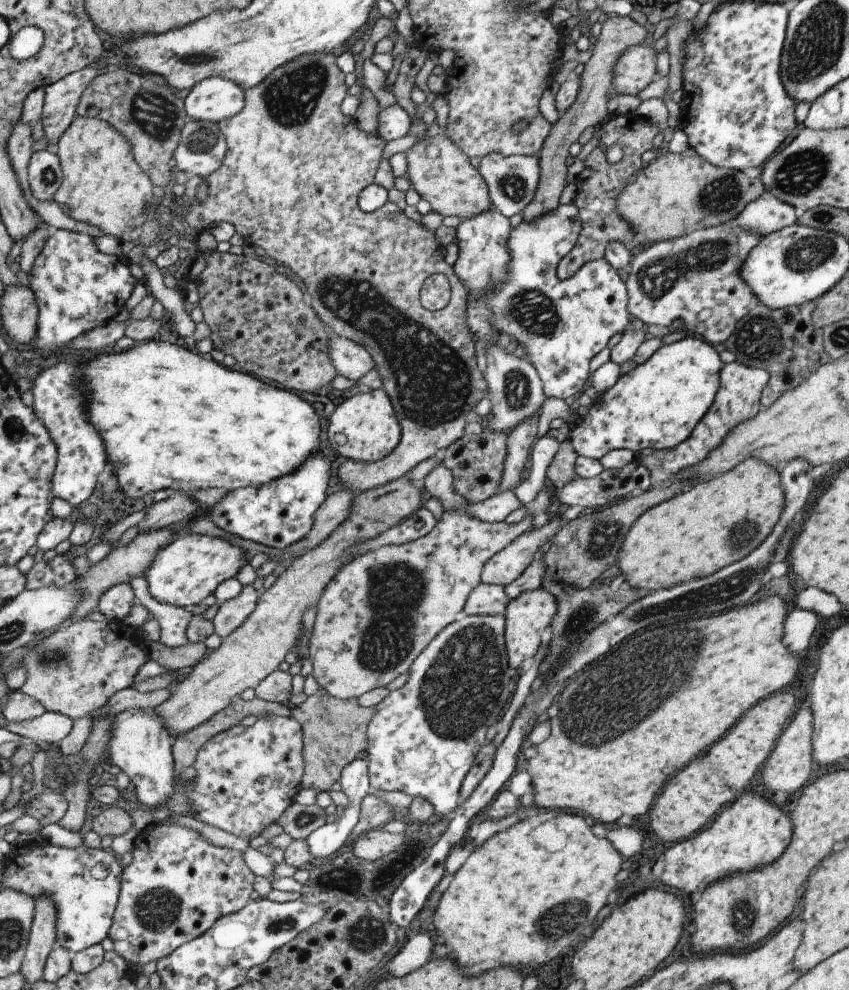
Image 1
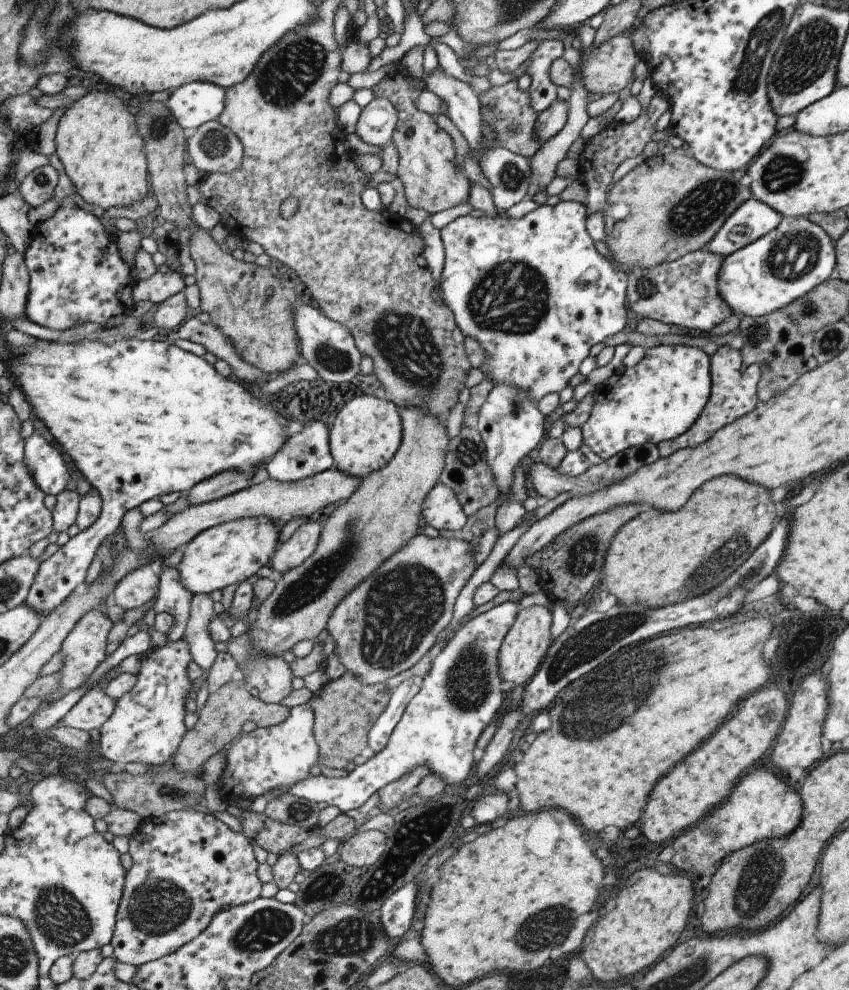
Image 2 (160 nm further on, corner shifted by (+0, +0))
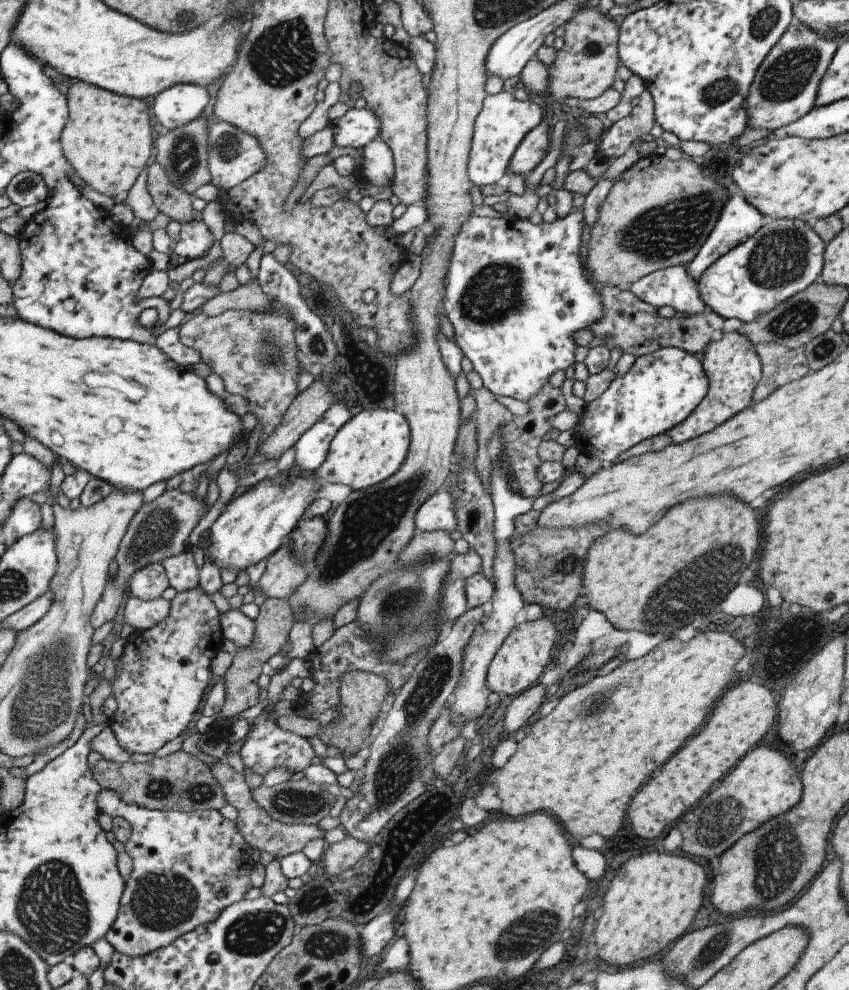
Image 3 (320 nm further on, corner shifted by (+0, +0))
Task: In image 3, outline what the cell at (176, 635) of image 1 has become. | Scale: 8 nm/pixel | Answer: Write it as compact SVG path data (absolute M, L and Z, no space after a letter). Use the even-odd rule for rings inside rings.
M130 595L124 610L124 622L137 631L147 630L165 618L169 607L170 602L162 597L146 601Z

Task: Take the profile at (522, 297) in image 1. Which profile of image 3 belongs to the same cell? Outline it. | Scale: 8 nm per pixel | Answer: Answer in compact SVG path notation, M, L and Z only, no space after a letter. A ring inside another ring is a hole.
M571 207L570 212L561 220L555 219L551 224L542 222L538 225L531 224L528 220L519 220L509 214L497 218L469 217L456 231L448 259L447 275L444 279L443 312L453 327L455 344L461 349L463 356L471 361L473 370L483 382L483 387L494 395L509 396L524 402L529 397L533 397L554 370L565 370L574 362L573 350L576 344L572 341L572 334L581 329L585 330L593 321L598 321L602 317L602 303L598 297L598 290L594 288L594 282L589 280L585 262L579 255L579 246L581 246L579 236L583 217L581 209L581 207Z

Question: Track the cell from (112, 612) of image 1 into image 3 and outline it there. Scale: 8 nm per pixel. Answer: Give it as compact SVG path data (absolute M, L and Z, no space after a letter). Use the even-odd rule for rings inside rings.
M153 563L136 573L130 582L132 596L143 600L153 600L161 596L161 592L168 587L166 572L159 563Z

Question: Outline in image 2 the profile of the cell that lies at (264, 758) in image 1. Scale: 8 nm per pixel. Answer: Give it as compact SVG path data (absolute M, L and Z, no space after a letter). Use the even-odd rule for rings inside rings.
M307 702L290 708L290 715L282 723L267 728L257 727L233 740L218 780L219 793L225 802L231 804L238 796L253 800L267 791L279 796L287 793L294 782L307 778L309 768L318 764L318 748L312 733L313 719L313 709Z

